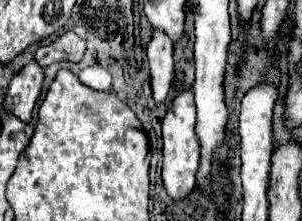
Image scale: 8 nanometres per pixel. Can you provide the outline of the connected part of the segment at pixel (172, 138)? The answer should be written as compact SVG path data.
M192 90L178 92L162 120L162 156L162 180L168 196L172 200L186 198L196 186L196 172L200 162L200 142L196 136L196 108L192 100Z

